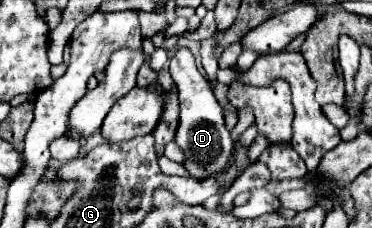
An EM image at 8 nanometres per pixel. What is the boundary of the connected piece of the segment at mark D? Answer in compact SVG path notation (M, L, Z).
M180 48L174 54L174 58L170 60L170 74L178 86L178 98L180 98L180 126L176 132L176 144L186 154L186 170L194 178L204 180L216 174L226 164L232 152L232 138L224 126L224 114L212 94L210 82L198 72L194 56L188 48Z

